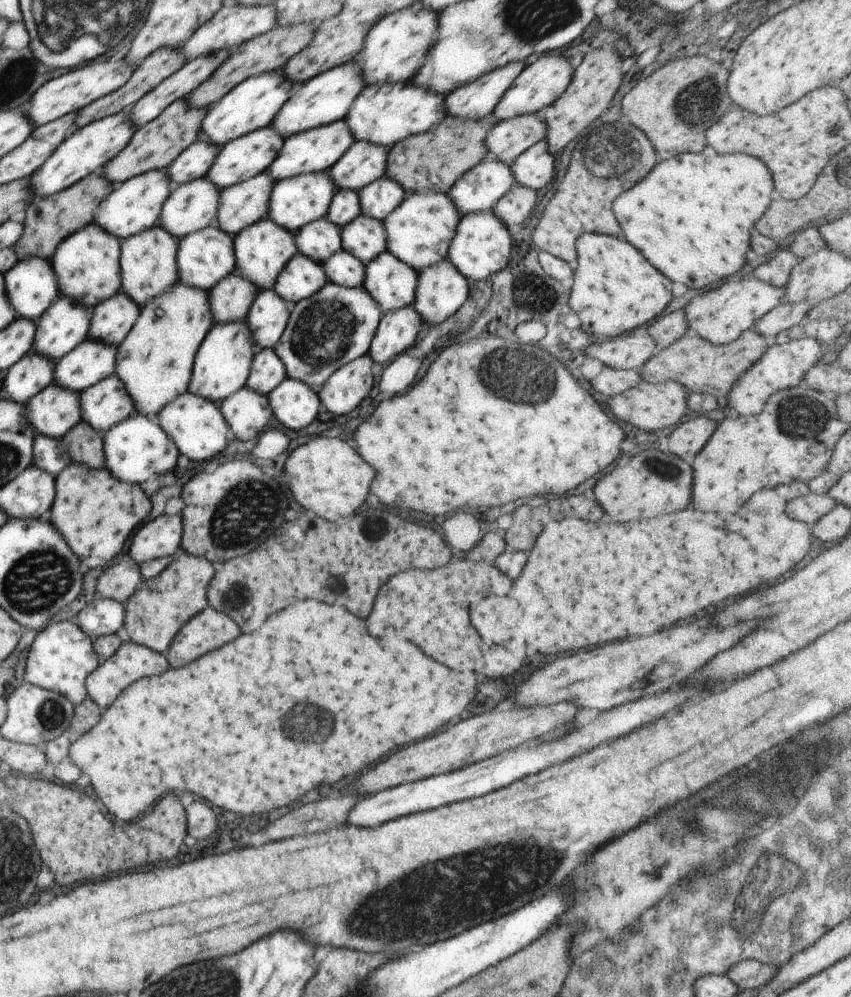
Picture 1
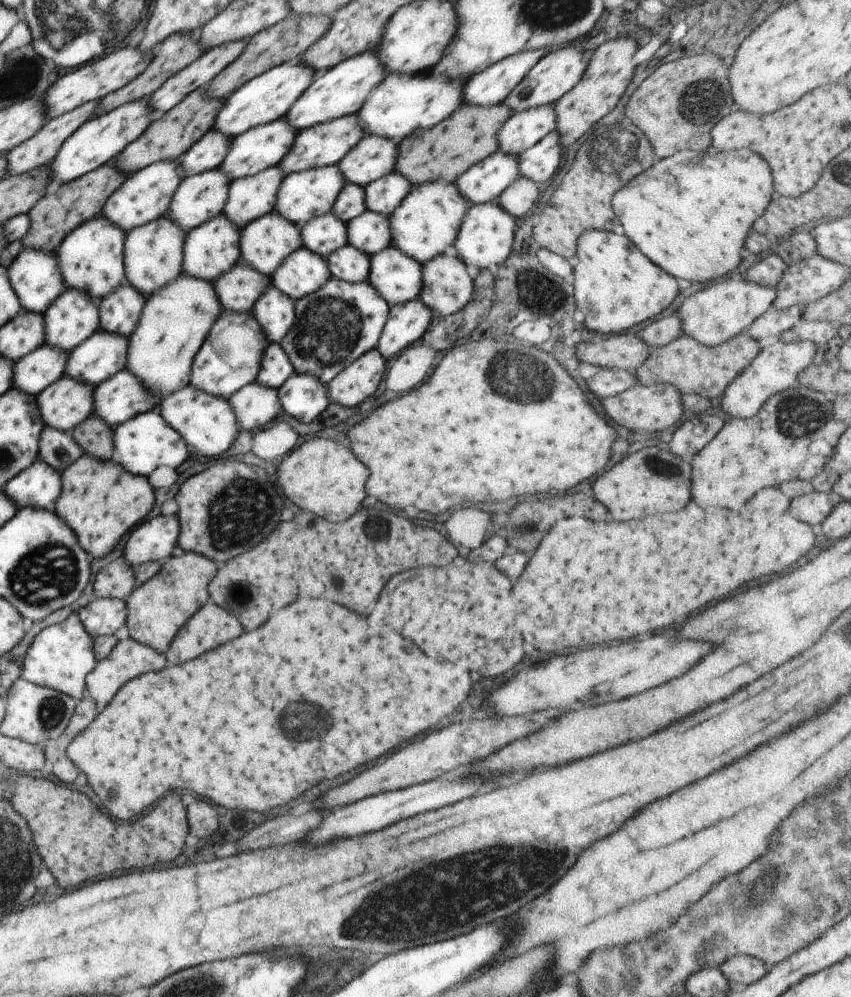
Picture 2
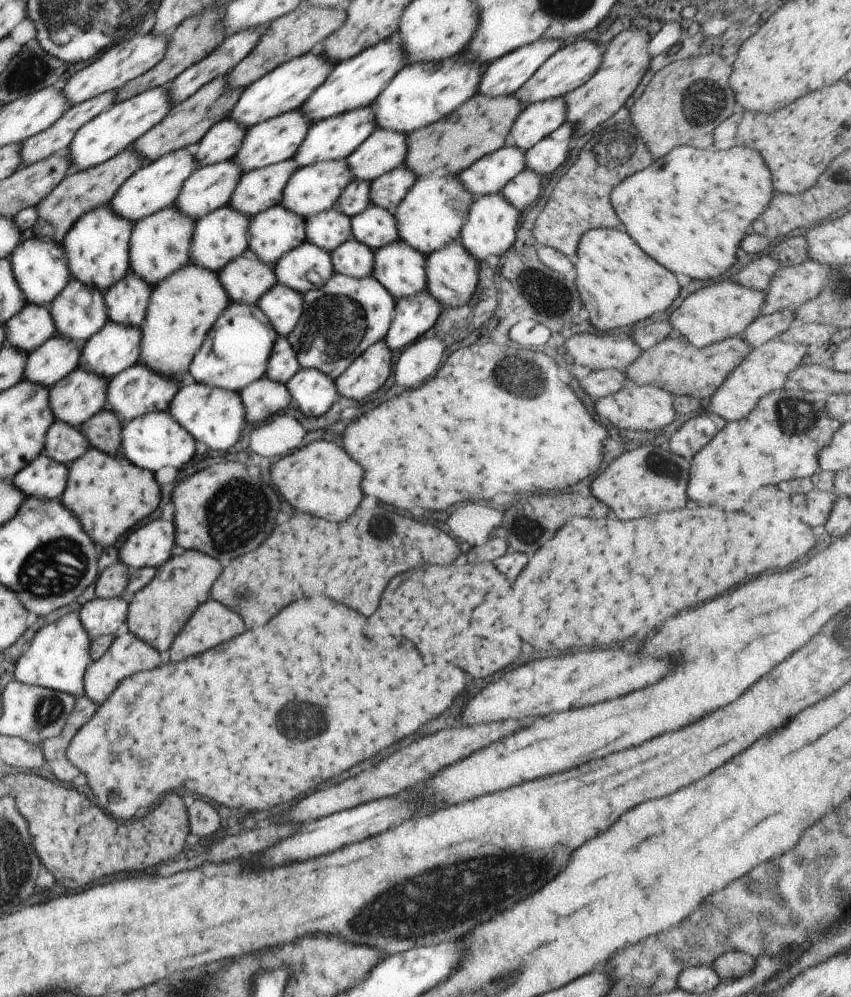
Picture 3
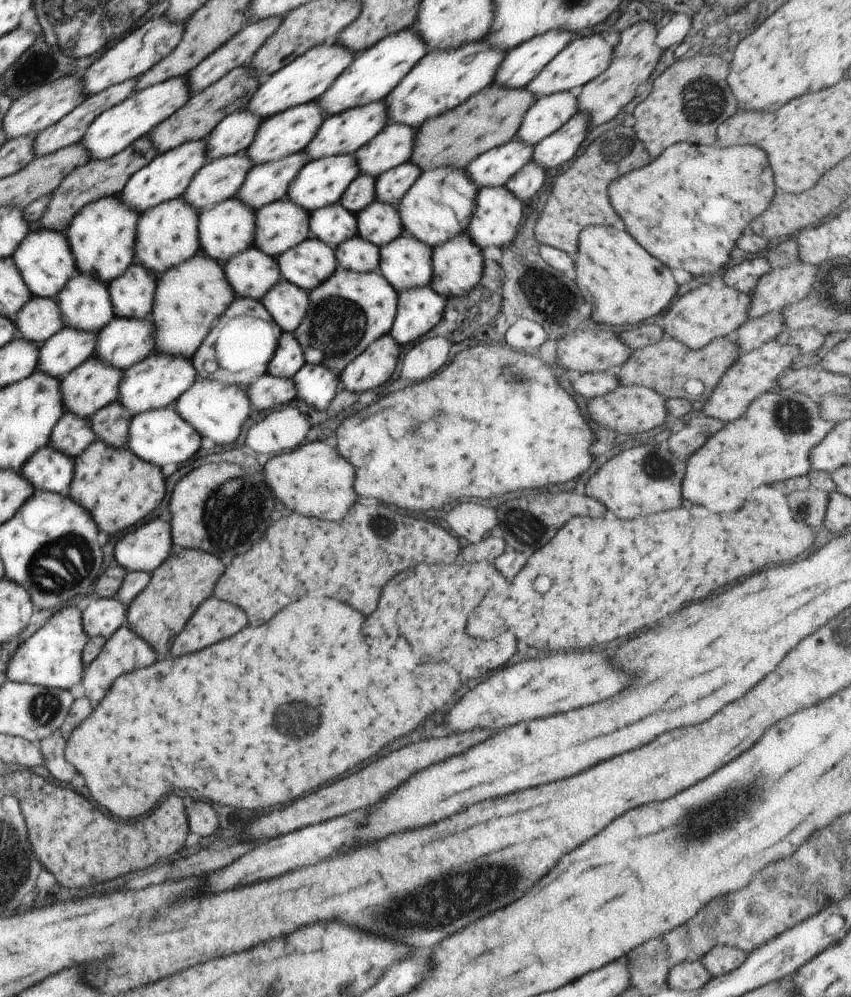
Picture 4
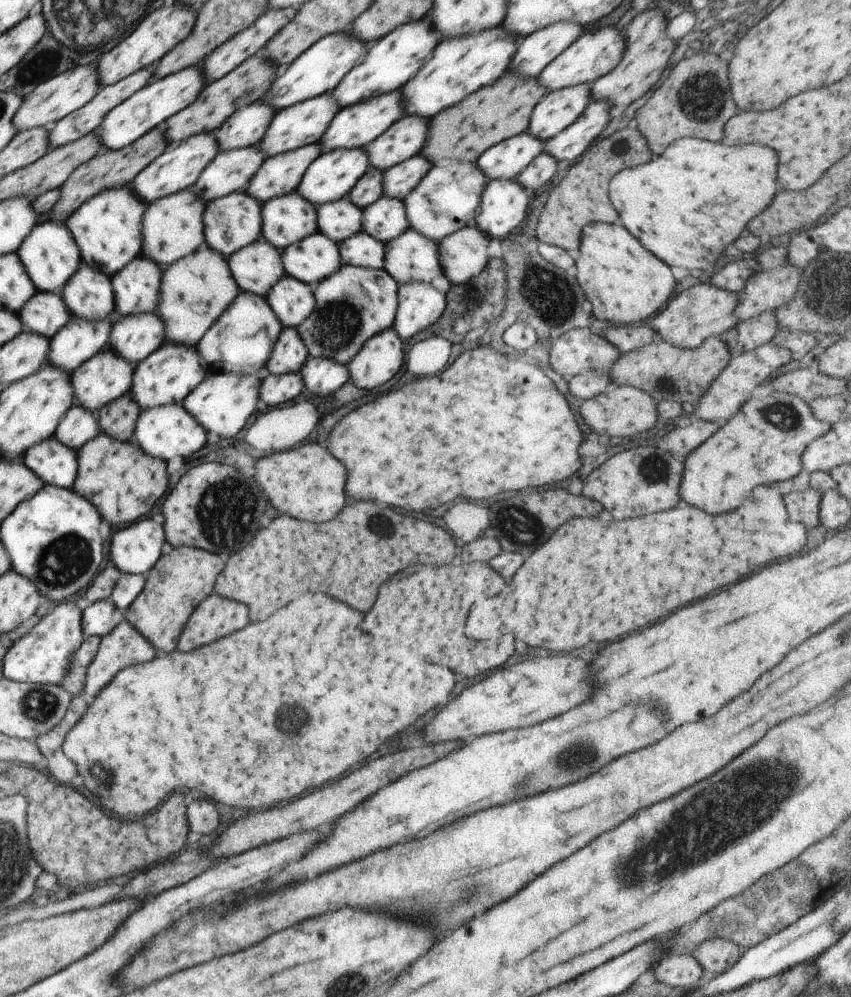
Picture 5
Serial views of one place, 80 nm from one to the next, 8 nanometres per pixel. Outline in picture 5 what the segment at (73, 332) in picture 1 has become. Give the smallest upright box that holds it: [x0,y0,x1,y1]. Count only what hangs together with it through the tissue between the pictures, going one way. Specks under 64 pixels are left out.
[61,263,114,320]

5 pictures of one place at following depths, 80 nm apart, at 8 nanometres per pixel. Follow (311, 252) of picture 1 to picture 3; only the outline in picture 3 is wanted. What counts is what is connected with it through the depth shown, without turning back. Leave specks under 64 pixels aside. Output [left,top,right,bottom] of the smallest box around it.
[305,207,353,253]

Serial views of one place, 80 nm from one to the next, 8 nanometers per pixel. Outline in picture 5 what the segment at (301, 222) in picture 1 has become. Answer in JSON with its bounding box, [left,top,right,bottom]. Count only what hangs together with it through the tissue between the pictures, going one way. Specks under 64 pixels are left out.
[298,148,371,206]

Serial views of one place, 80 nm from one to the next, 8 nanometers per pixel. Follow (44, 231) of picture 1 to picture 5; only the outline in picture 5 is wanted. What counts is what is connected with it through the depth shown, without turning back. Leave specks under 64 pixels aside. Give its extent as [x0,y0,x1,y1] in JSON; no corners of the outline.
[50,125,168,224]

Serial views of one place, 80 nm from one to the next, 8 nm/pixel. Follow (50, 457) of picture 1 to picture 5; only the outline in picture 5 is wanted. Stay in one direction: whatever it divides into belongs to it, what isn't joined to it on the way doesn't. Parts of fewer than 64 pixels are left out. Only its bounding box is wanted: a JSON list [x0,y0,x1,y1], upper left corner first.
[55,405,101,448]

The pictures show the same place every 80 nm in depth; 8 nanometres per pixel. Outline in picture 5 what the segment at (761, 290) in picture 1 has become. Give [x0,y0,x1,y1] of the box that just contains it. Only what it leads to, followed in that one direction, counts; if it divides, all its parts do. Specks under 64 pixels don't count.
[652,283,739,349]

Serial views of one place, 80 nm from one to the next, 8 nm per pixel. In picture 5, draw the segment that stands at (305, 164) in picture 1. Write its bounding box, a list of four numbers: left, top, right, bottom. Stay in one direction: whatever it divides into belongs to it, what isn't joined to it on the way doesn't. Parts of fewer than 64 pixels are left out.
[318,89,405,152]

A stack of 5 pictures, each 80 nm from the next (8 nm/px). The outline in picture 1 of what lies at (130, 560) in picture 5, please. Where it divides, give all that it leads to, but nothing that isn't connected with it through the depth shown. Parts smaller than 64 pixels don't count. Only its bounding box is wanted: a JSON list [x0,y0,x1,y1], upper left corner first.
[129,515,183,563]

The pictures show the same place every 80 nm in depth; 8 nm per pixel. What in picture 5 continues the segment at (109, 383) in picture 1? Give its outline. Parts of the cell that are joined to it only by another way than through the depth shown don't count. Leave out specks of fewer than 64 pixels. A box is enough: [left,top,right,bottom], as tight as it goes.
[128,341,207,410]

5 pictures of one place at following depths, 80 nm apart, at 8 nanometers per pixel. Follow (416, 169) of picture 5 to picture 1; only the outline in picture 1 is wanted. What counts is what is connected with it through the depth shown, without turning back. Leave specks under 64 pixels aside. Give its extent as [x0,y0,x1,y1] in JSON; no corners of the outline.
[359,177,407,221]

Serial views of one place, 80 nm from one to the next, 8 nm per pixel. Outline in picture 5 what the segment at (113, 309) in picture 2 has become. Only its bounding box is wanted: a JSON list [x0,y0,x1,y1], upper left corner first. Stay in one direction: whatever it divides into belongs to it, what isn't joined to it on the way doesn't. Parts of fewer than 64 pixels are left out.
[111,254,164,316]

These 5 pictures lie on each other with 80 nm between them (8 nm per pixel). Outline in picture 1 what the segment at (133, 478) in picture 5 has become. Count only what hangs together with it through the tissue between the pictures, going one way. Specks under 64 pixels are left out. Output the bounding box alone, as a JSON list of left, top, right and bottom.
[49,463,152,570]

